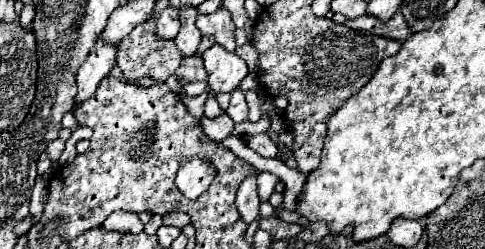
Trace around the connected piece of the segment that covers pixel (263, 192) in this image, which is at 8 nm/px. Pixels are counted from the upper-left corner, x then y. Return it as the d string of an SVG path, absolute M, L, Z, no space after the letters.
M260 172L258 174L258 194L262 200L268 200L268 196L274 192L274 186L278 184L278 178L270 172Z

